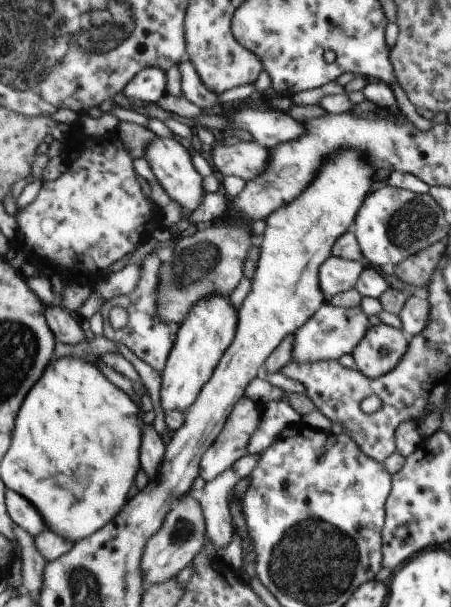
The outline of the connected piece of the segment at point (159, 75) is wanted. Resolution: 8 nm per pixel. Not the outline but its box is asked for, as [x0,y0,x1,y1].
[123,67,167,103]

